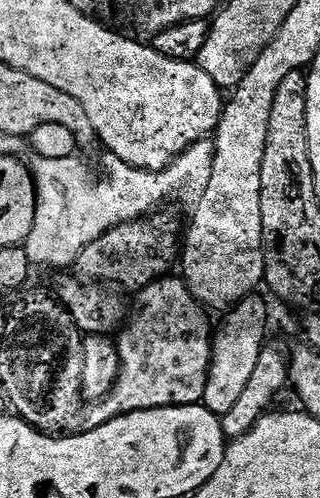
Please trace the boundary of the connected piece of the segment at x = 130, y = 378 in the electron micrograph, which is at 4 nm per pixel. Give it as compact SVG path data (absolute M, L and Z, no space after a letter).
M179 275L160 277L138 290L137 297L139 302L135 309L139 314L122 326L123 334L117 337L117 383L109 395L90 402L82 410L81 421L84 421L87 429L96 429L133 411L197 405L205 395L213 340L208 310L191 294L191 288Z

